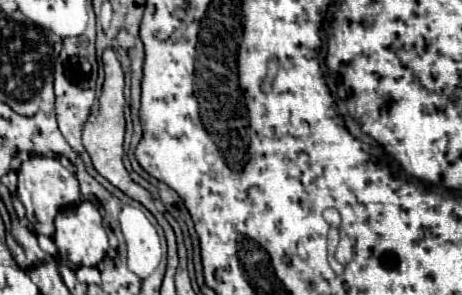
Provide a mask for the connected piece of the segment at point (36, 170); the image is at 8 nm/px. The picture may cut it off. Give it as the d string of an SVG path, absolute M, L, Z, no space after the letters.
M30 157L22 163L18 171L18 199L26 209L26 219L34 233L48 237L54 235L54 217L60 207L82 201L78 179L68 169L64 169L56 157Z

